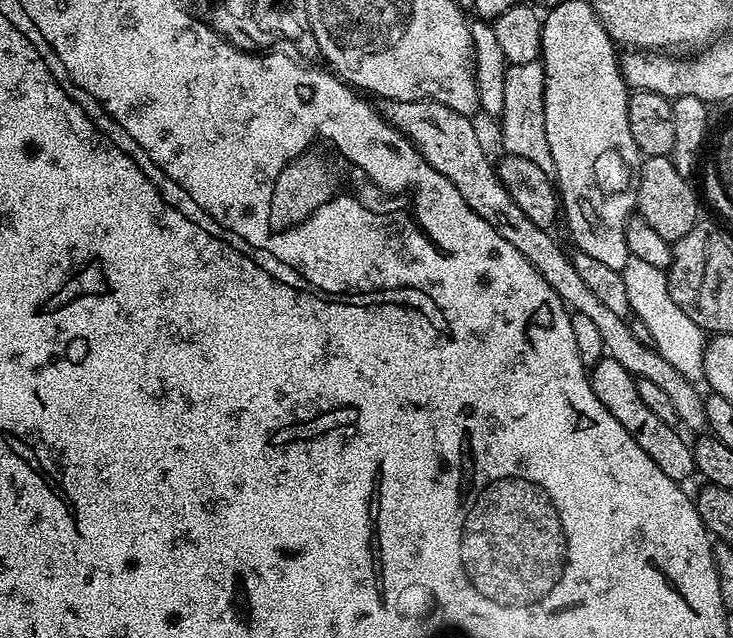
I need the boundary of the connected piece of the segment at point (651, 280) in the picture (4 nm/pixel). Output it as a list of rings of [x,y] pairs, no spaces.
[[[629,255],[622,275],[626,282],[626,298],[630,298],[631,315],[646,322],[654,337],[652,347],[662,354],[662,358],[666,358],[666,362],[670,362],[670,366],[674,366],[674,370],[678,370],[678,374],[693,382],[703,381],[706,333],[678,307],[674,298],[670,298],[667,271],[658,266],[649,266],[647,262],[642,262],[642,258]]]

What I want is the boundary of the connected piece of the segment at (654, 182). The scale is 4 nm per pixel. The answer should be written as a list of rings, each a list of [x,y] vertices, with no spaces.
[[[649,156],[640,165],[640,175],[636,182],[636,206],[638,215],[662,238],[675,242],[686,238],[690,230],[701,219],[702,200],[692,189],[693,181],[674,170],[674,162],[667,156]]]

